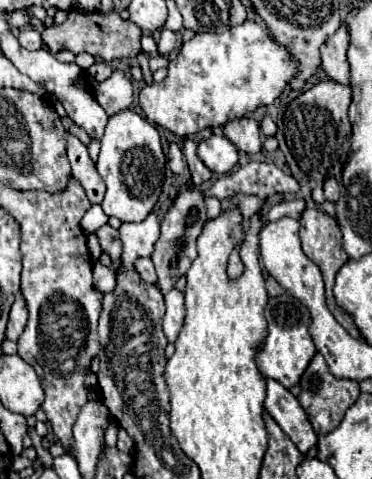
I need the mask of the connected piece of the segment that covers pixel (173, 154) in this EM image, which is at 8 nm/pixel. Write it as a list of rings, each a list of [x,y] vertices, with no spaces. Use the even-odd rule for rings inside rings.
[[[176,143],[170,145],[170,151],[168,151],[168,165],[170,165],[170,169],[172,169],[174,175],[184,173],[184,169],[186,169],[186,163],[184,163],[184,159],[182,159],[182,151],[180,151],[180,147],[178,147]]]

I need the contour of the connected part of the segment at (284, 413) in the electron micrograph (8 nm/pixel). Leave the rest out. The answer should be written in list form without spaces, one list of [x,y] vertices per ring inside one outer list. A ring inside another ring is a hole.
[[[266,379],[264,407],[276,419],[280,429],[292,439],[300,453],[306,453],[316,445],[316,433],[298,399],[274,379]]]

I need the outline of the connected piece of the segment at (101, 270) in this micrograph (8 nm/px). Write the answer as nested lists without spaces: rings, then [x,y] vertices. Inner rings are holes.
[[[100,261],[94,263],[94,285],[102,291],[102,293],[108,293],[116,287],[116,277],[114,277],[114,271],[106,265],[102,265]]]

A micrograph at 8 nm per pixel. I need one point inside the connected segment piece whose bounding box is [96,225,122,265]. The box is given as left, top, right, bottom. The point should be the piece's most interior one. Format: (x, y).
(108, 237)

